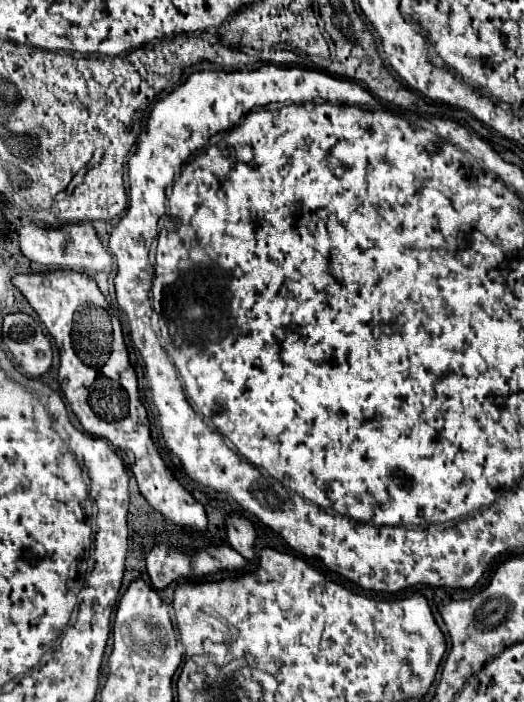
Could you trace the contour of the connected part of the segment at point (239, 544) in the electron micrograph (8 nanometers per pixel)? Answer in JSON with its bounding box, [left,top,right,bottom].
[227,515,257,561]

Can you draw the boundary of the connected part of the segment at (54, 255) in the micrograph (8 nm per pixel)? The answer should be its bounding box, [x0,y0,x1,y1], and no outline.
[19,225,111,271]

